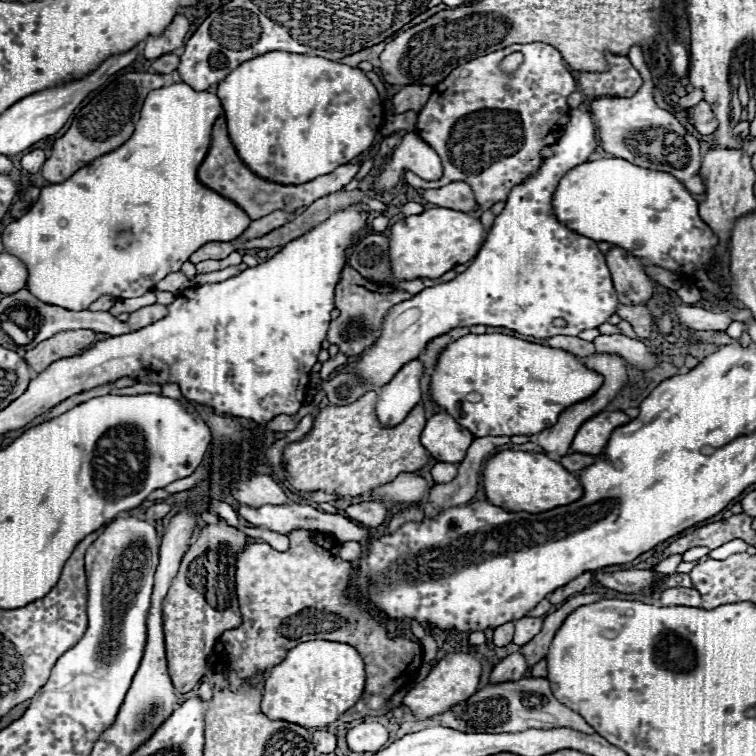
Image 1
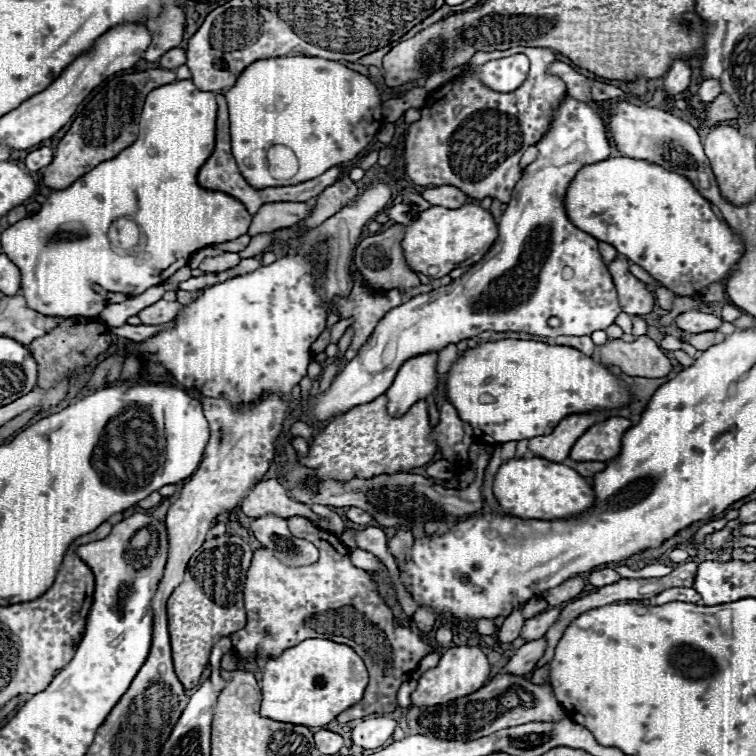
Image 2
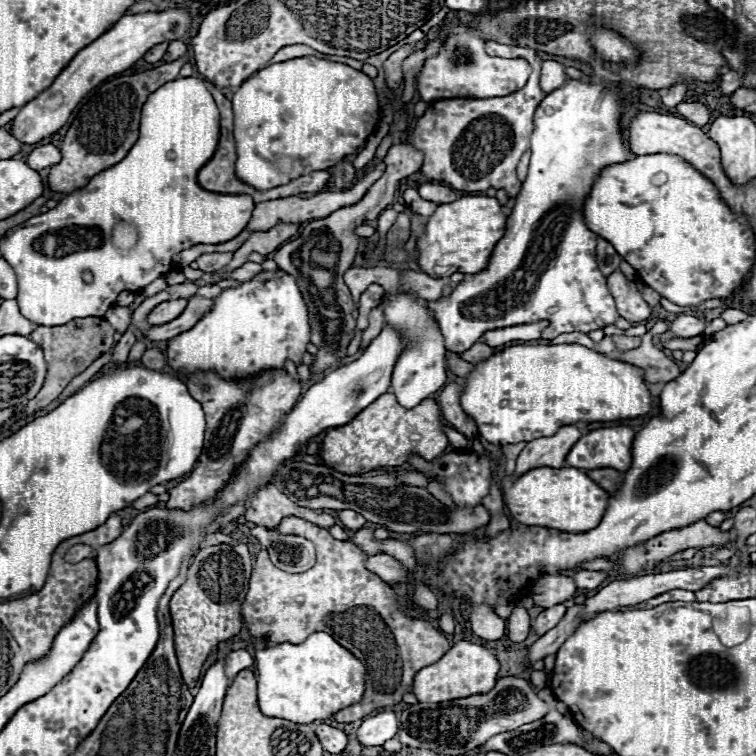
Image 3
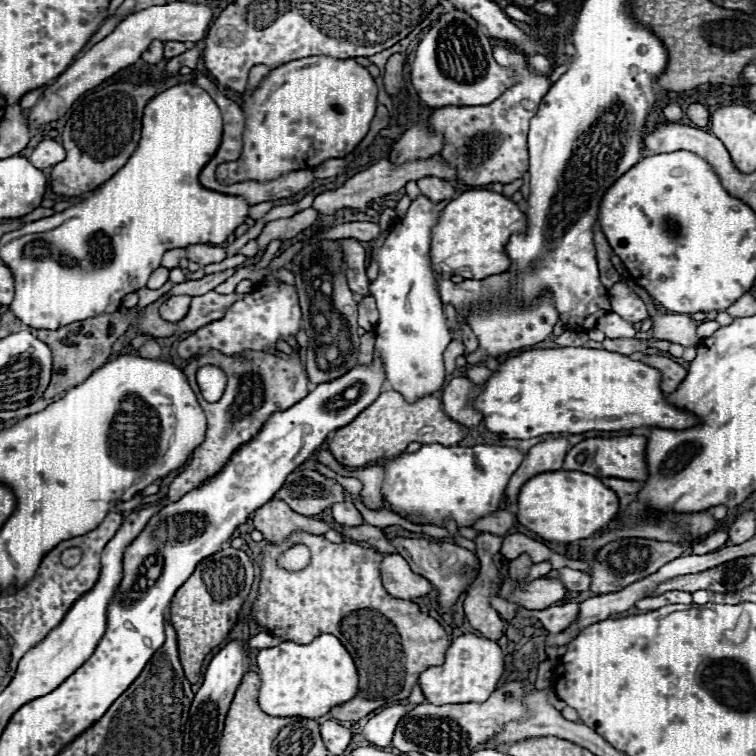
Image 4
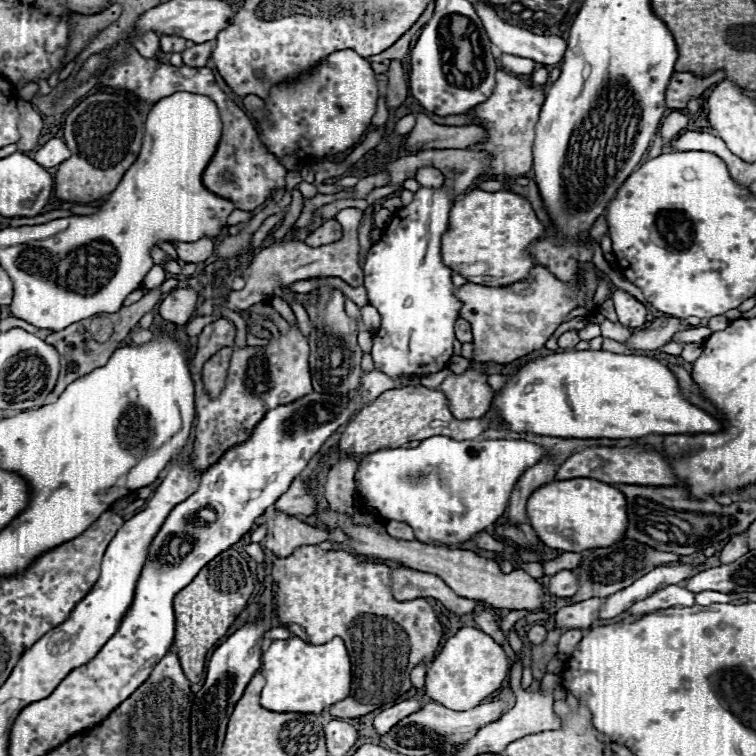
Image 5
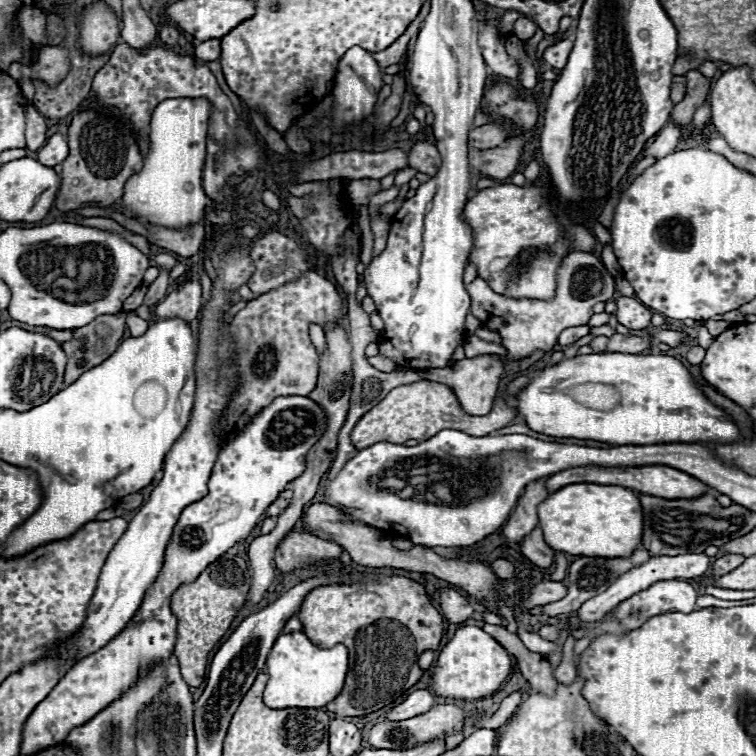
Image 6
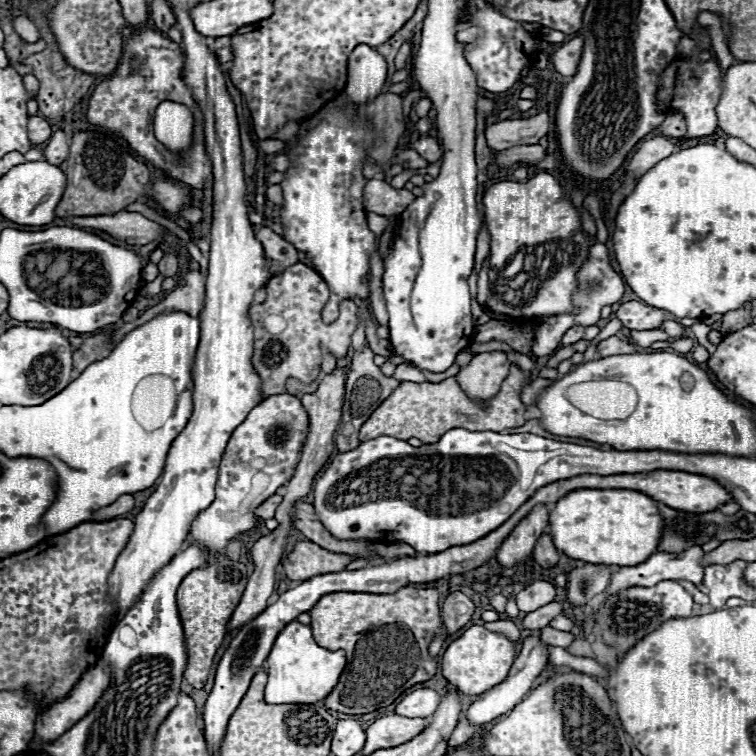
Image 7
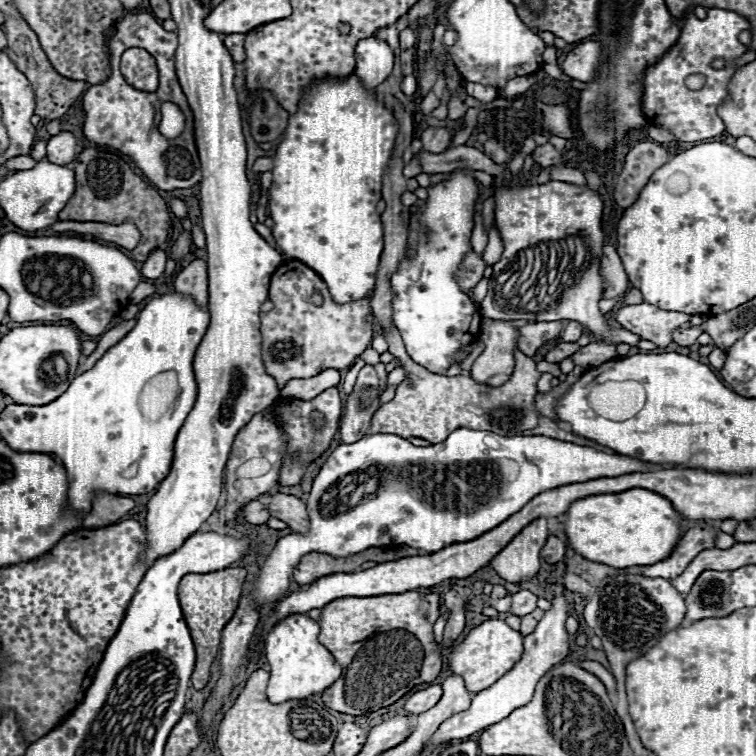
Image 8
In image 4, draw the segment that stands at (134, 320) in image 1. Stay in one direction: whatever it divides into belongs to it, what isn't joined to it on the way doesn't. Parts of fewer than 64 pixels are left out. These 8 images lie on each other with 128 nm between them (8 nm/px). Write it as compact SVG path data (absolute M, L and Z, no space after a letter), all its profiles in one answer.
M172 296L170 300L166 300L162 306L160 306L160 316L166 320L166 322L178 322L186 316L188 312L188 304L190 304L190 296Z

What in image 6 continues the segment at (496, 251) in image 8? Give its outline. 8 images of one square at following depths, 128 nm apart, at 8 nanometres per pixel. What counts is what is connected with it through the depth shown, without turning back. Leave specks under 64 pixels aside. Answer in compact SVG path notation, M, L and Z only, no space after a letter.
M570 252L558 268L556 282L558 286L552 300L512 300L492 292L480 277L466 285L471 298L470 314L482 322L480 328L500 336L502 346L506 348L506 356L500 356L502 360L520 360L530 356L534 350L552 350L564 328L588 324L592 306L614 296L614 278L604 268L602 260L588 252Z

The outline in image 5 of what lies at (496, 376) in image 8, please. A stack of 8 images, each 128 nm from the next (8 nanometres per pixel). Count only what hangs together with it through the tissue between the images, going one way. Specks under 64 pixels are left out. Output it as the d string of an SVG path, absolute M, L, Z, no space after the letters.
M474 368L448 376L440 390L448 396L448 408L458 420L482 418L490 410L494 396L494 390L486 384L486 372Z

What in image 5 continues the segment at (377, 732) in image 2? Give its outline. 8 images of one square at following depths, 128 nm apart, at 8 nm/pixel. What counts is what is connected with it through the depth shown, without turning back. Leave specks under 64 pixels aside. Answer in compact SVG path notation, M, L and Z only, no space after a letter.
M412 698L412 700L406 700L406 702L394 704L392 708L384 710L384 712L380 712L380 714L376 716L374 722L372 722L372 726L374 726L374 730L378 732L378 736L384 736L384 732L390 732L390 728L392 728L394 724L398 724L404 716L410 716L412 712L418 712L420 708L422 708L422 704L420 704L418 698Z

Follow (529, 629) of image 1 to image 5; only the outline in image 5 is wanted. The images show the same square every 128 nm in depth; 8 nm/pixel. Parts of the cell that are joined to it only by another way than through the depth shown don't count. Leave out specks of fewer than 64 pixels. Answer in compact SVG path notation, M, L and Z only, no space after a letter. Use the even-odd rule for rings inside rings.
M588 598L570 606L560 608L558 612L550 614L550 620L560 630L572 630L572 628L590 628L590 624L596 620L596 610L604 604L606 598ZM512 610L510 613L503 619L500 620L500 627L503 632L509 631L513 625L520 620L521 618L527 616L529 611L527 610Z

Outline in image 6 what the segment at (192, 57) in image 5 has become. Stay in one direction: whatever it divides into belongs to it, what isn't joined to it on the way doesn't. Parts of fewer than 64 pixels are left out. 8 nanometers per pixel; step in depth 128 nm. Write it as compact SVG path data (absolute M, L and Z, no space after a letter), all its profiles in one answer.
M206 40L194 48L194 56L202 62L212 62L220 58L220 40Z

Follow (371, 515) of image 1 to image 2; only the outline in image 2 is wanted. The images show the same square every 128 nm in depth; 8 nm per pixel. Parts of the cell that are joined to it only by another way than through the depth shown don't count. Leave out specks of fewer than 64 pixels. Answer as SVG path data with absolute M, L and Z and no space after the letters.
M354 506L346 512L346 516L356 524L370 524L372 522L372 516L368 516L368 512L364 512L360 508L354 508Z

